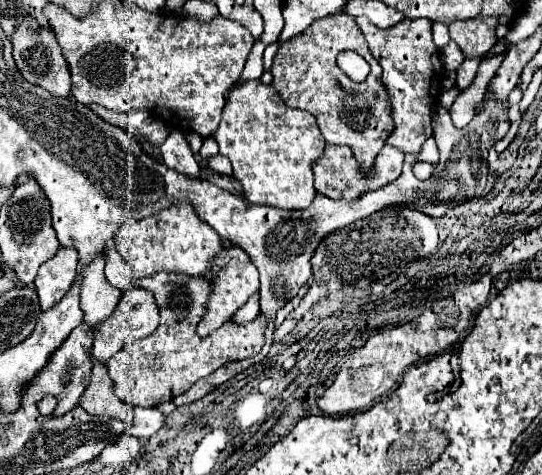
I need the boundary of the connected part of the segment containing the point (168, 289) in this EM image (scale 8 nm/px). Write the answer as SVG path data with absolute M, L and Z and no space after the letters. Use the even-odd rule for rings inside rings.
M159 272L147 278L133 280L133 284L145 286L155 294L161 312L161 324L155 330L155 340L147 340L147 356L111 356L107 362L115 394L129 406L155 406L163 400L173 400L175 396L191 388L199 378L209 376L227 362L249 358L263 346L263 316L257 316L247 326L225 322L207 338L199 338L195 334L195 326L203 316L203 308L209 296L209 282L203 276ZM123 374L129 374L131 378L143 378L147 382L123 382Z

